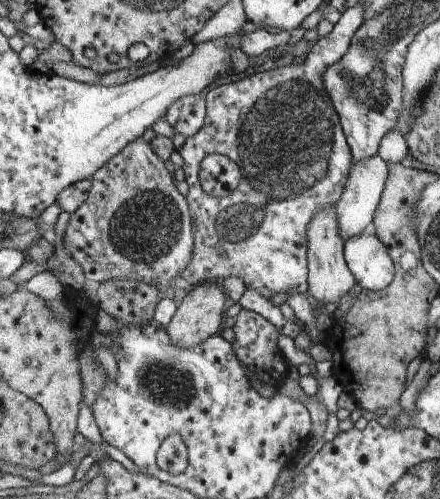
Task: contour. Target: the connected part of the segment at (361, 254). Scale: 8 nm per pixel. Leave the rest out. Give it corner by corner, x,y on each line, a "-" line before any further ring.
372,229
346,241
345,258
363,289
380,292
394,282
395,263

